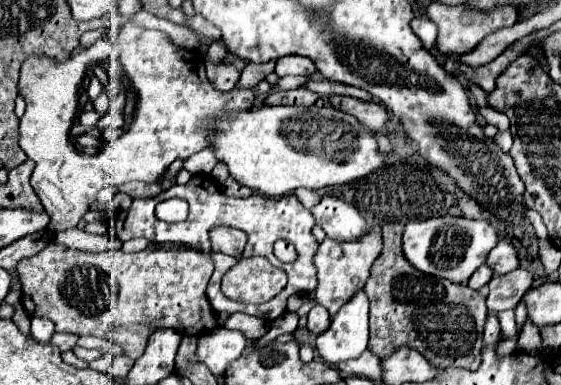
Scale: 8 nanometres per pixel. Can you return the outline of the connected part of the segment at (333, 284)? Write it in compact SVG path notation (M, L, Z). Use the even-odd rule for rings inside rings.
M373 225L369 227L369 233L365 233L363 237L355 239L355 241L333 241L333 239L325 239L323 243L319 243L319 249L315 253L315 265L317 265L317 277L319 277L319 285L315 289L315 299L319 305L327 307L327 311L331 315L337 313L337 309L341 305L345 305L345 301L349 301L349 297L361 289L365 285L365 281L369 279L369 269L373 265L373 261L377 259L377 255L381 253L381 227ZM331 245L339 245L341 255L339 257L331 257Z

